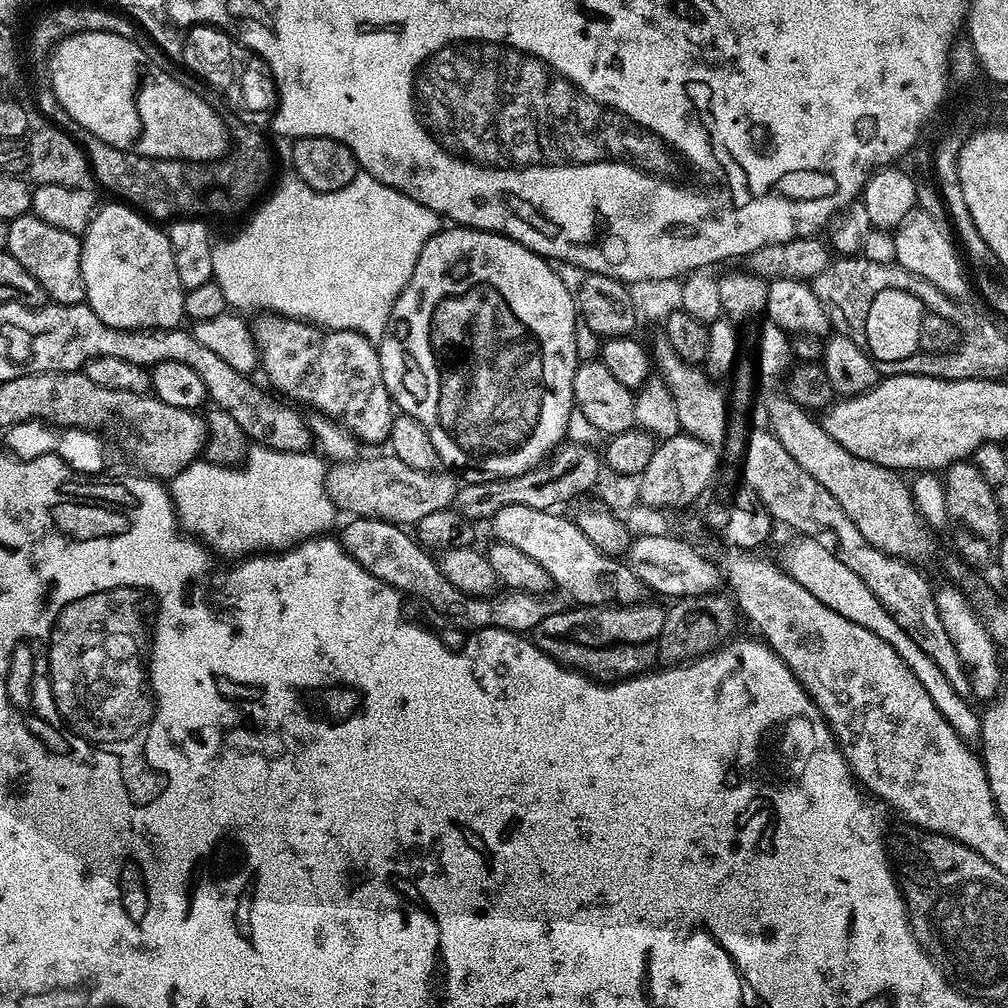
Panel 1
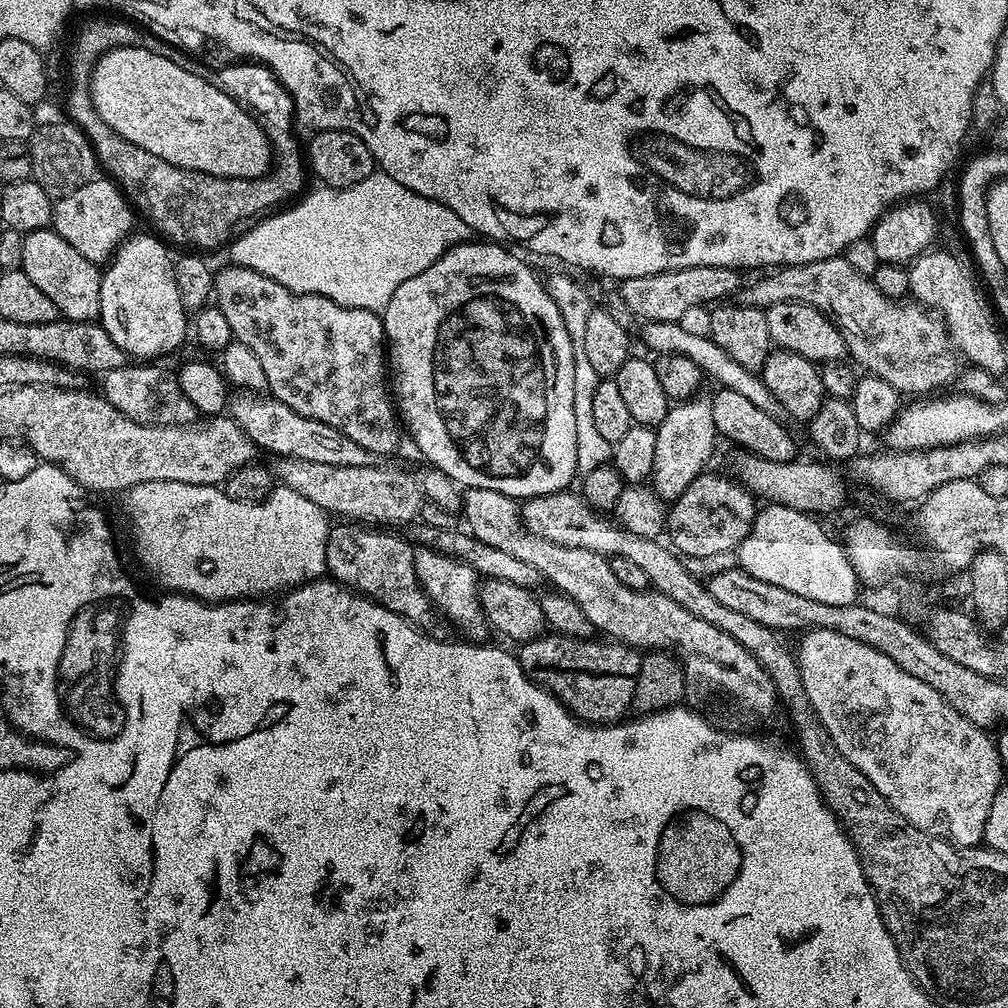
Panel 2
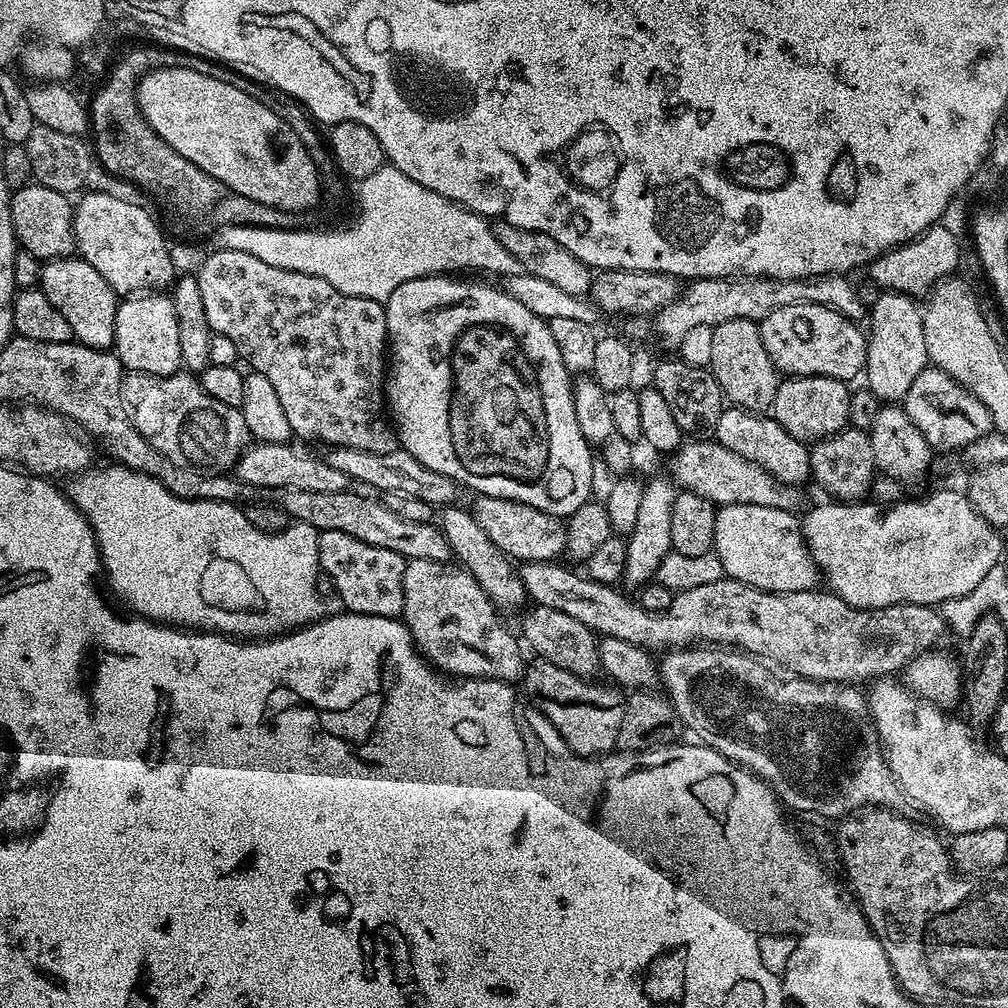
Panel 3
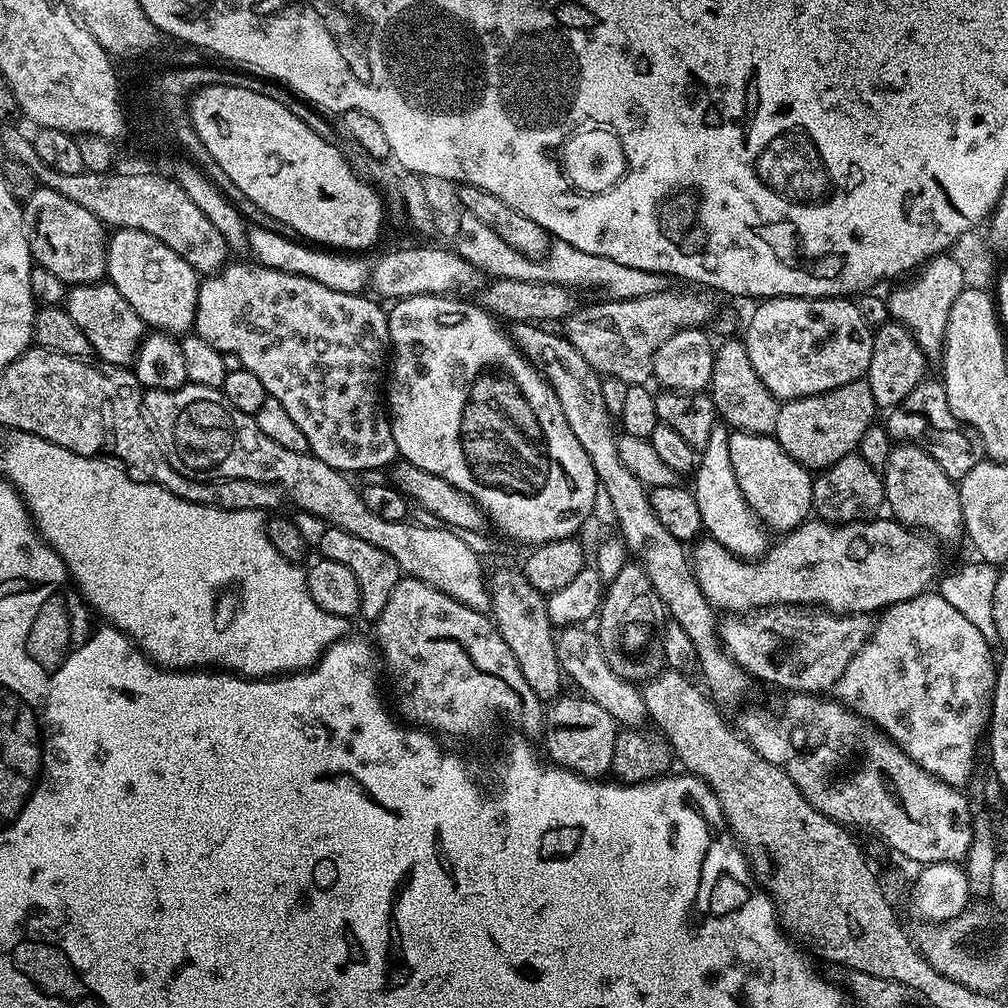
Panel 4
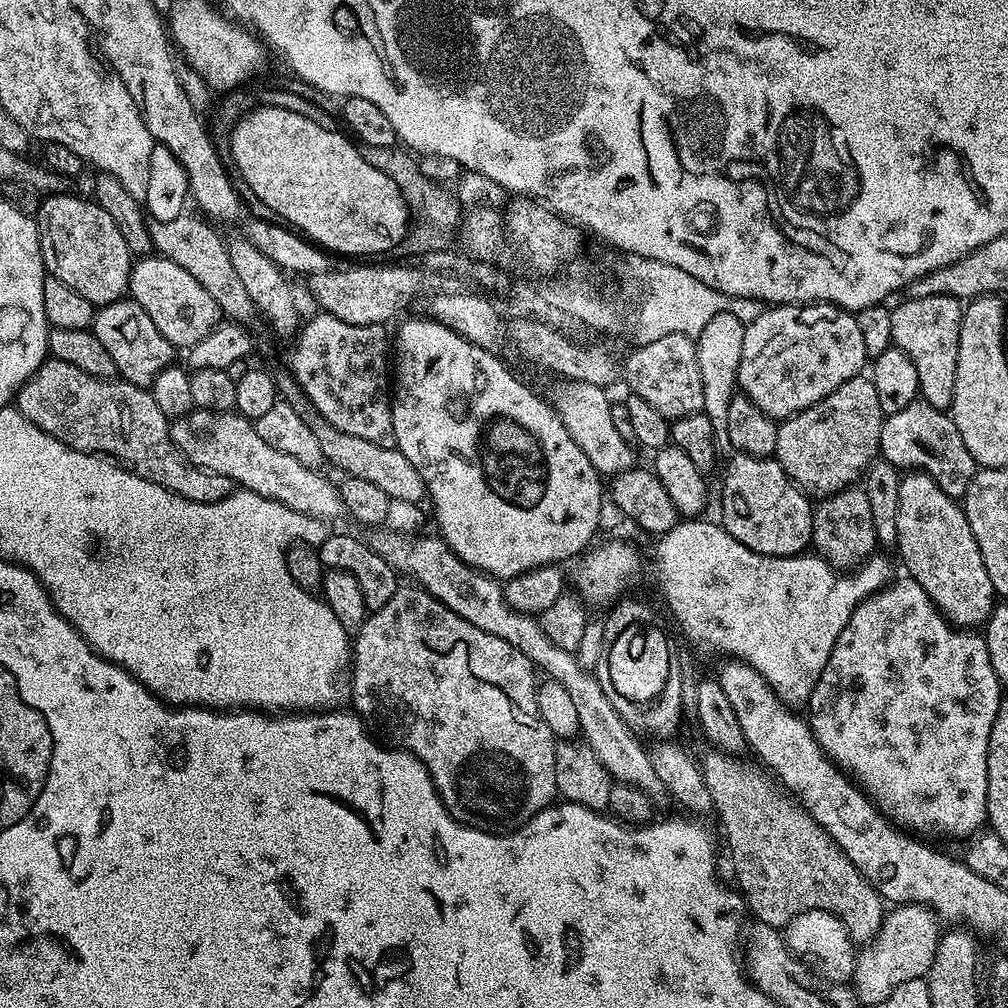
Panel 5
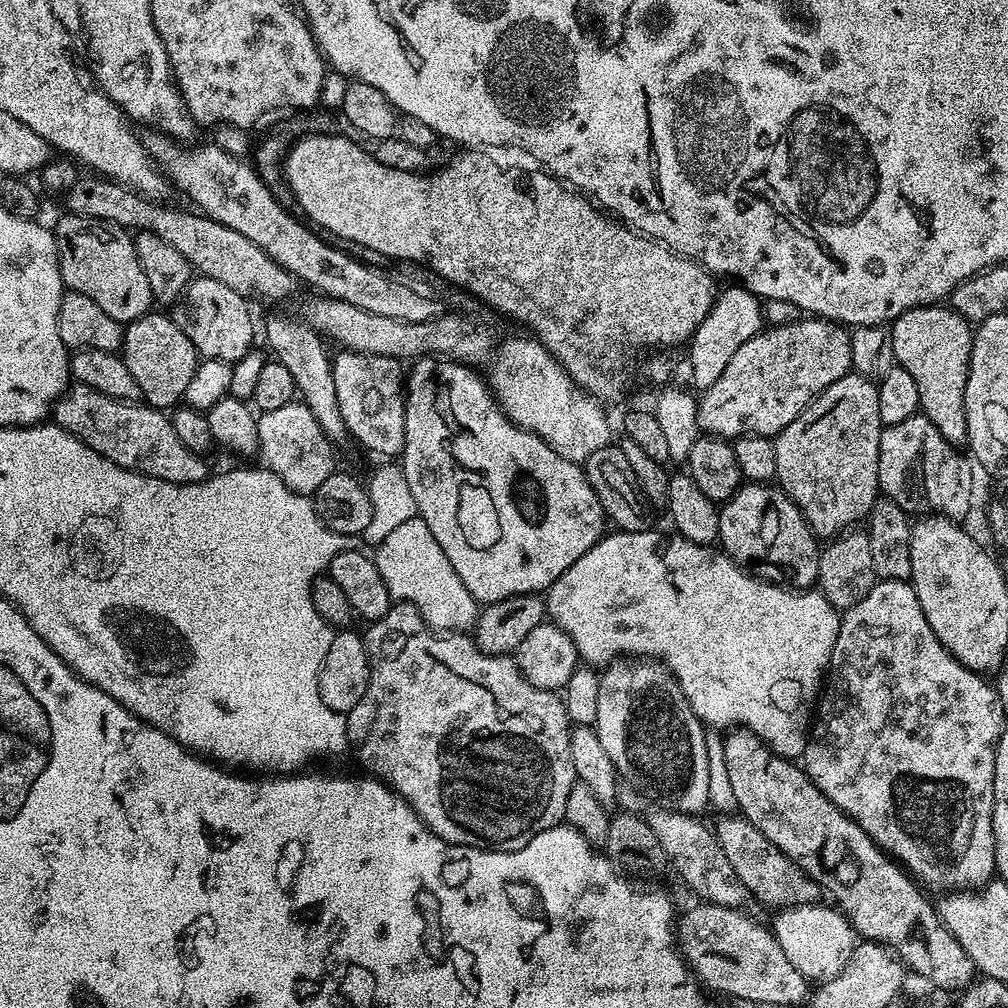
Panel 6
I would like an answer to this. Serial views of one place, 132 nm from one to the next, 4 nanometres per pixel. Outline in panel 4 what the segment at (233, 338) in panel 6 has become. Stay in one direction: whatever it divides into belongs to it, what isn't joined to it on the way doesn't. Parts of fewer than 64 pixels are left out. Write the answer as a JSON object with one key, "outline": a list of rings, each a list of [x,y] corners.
{"outline":[[[117,228],[107,237],[106,250],[107,283],[115,286],[118,294],[130,302],[134,314],[142,318],[149,329],[167,332],[177,338],[193,331],[198,306],[198,290],[201,277],[170,246],[142,234],[142,230]]]}

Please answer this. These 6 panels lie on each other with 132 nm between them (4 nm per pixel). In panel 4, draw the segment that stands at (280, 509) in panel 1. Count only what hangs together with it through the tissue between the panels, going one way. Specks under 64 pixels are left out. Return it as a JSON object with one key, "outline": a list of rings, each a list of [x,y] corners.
{"outline":[[[20,434],[15,437],[16,445],[12,448],[12,476],[10,482],[24,499],[28,514],[40,533],[41,540],[51,546],[62,558],[68,568],[68,575],[74,581],[74,588],[80,592],[89,609],[97,617],[125,632],[129,640],[144,653],[148,659],[159,664],[161,668],[173,670],[227,670],[237,676],[249,678],[267,678],[289,672],[302,672],[319,662],[326,649],[349,635],[350,620],[327,613],[315,605],[307,592],[305,569],[300,564],[292,564],[270,542],[266,531],[265,513],[258,510],[226,510],[211,504],[186,502],[170,490],[157,484],[143,484],[130,478],[119,463],[98,456],[79,456],[62,446],[37,436]]]}

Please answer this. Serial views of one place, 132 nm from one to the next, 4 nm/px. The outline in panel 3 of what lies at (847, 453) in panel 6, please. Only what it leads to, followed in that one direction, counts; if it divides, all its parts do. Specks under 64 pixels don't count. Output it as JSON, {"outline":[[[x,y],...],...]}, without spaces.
{"outline":[[[790,376],[781,379],[770,415],[782,430],[786,430],[786,434],[794,438],[805,442],[825,440],[827,436],[849,427],[851,396],[849,385],[843,380],[825,376]]]}

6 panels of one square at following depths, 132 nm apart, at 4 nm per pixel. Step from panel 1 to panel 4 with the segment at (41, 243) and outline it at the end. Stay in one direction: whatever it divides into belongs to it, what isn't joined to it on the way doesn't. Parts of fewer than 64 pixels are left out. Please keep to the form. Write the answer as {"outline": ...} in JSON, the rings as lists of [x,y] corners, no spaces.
{"outline":[[[97,282],[69,287],[62,307],[65,312],[70,314],[70,318],[74,318],[78,330],[82,330],[82,334],[86,334],[93,353],[103,363],[128,366],[135,361],[136,352],[146,335],[146,326],[142,322],[142,318],[138,318],[138,314],[134,314],[130,302],[126,302],[126,298],[122,298],[122,294],[118,294],[114,285]]]}

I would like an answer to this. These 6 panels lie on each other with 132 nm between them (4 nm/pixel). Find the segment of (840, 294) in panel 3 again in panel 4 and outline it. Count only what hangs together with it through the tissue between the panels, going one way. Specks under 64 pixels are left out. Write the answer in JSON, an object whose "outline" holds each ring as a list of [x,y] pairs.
{"outline":[[[665,290],[642,298],[618,300],[604,298],[601,304],[577,307],[563,321],[562,332],[568,341],[594,366],[601,377],[622,378],[627,384],[647,385],[653,379],[652,363],[658,348],[678,330],[704,328],[712,316],[713,293],[708,290],[672,292]]]}

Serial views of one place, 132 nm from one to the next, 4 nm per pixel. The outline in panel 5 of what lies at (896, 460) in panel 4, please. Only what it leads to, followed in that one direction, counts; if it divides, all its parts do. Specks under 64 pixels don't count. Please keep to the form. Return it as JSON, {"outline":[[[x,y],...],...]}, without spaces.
{"outline":[[[912,470],[901,475],[898,489],[897,540],[894,548],[900,551],[903,571],[918,582],[926,594],[930,594],[934,606],[949,624],[960,630],[979,629],[988,622],[994,607],[994,593],[990,574],[986,574],[986,562],[982,562],[982,550],[978,550],[978,542],[974,542],[974,534],[970,530],[970,522],[966,522],[963,507],[925,472]]]}

